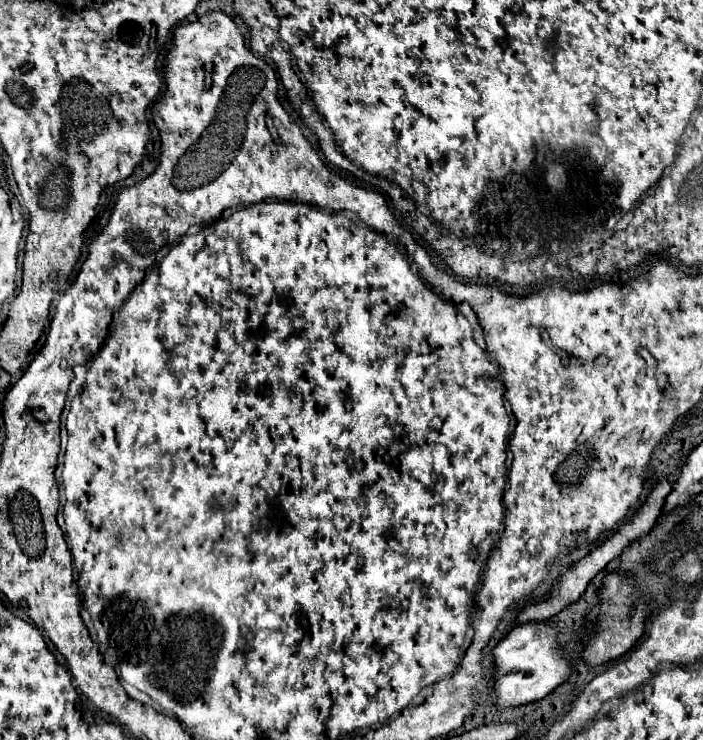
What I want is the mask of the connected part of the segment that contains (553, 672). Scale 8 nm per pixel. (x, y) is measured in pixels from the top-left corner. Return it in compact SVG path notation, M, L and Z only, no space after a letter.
M530 622L512 628L512 632L496 644L492 650L494 664L494 706L492 712L500 712L510 706L528 704L544 698L556 686L560 686L572 672L570 664L558 654L556 632L550 622Z

